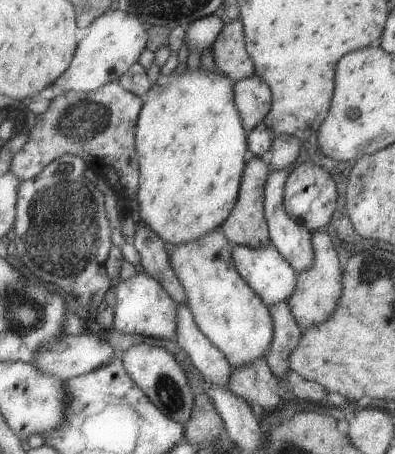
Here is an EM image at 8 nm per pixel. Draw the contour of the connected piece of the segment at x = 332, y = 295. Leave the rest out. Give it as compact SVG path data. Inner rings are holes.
M324 228L314 229L314 231L310 231L310 241L313 253L312 265L310 265L310 269L296 272L294 291L286 302L290 314L300 329L324 323L336 309L341 293L340 255L333 247L328 233Z

